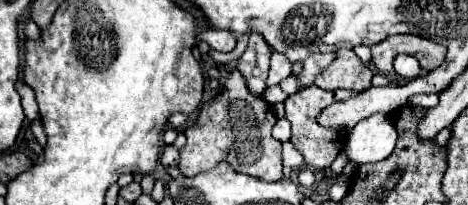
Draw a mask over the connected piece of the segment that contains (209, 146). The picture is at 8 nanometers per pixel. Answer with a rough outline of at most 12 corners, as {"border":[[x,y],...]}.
{"border":[[239,70],[183,130],[179,170],[279,180],[275,116]]}

